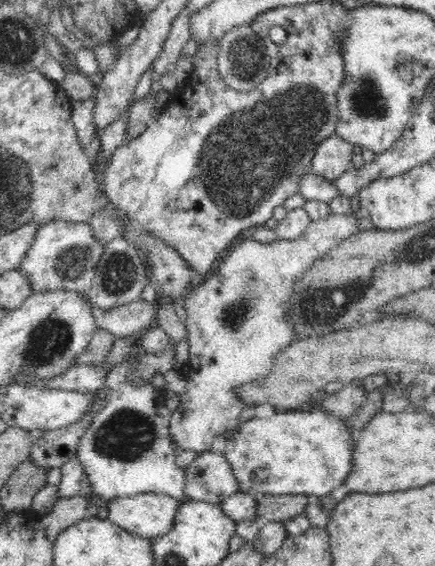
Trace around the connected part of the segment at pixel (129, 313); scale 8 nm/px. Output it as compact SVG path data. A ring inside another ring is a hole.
M142 297L127 305L113 307L109 311L101 311L98 307L92 307L92 304L89 306L95 316L96 327L117 338L137 337L155 325L156 306Z

